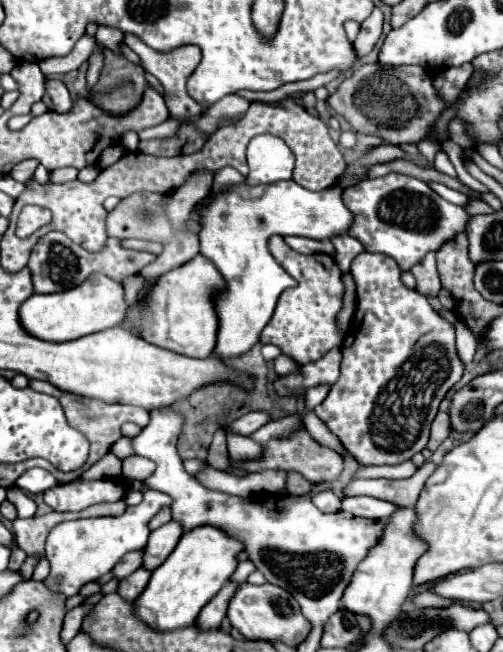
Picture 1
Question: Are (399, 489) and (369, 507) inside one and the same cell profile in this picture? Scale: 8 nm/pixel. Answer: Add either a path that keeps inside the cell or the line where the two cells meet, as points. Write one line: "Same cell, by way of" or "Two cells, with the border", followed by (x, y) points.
Two cells, with the border (345, 497), (371, 496), (372, 498), (378, 498), (378, 500), (385, 500), (388, 502), (392, 502), (392, 504), (397, 504), (397, 507)

